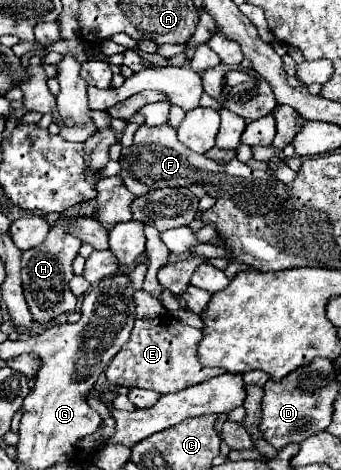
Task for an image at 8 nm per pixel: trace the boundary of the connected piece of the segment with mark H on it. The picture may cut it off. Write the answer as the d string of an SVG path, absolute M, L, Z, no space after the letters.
M94 200L82 202L78 206L68 208L66 212L60 212L58 220L50 226L50 232L46 236L46 242L42 246L30 248L22 252L22 288L26 296L26 304L38 322L50 322L54 316L64 314L64 312L74 312L76 310L76 296L70 292L68 282L74 276L72 274L72 262L78 256L78 250L82 246L82 240L74 234L68 234L68 220L74 218L94 218Z

